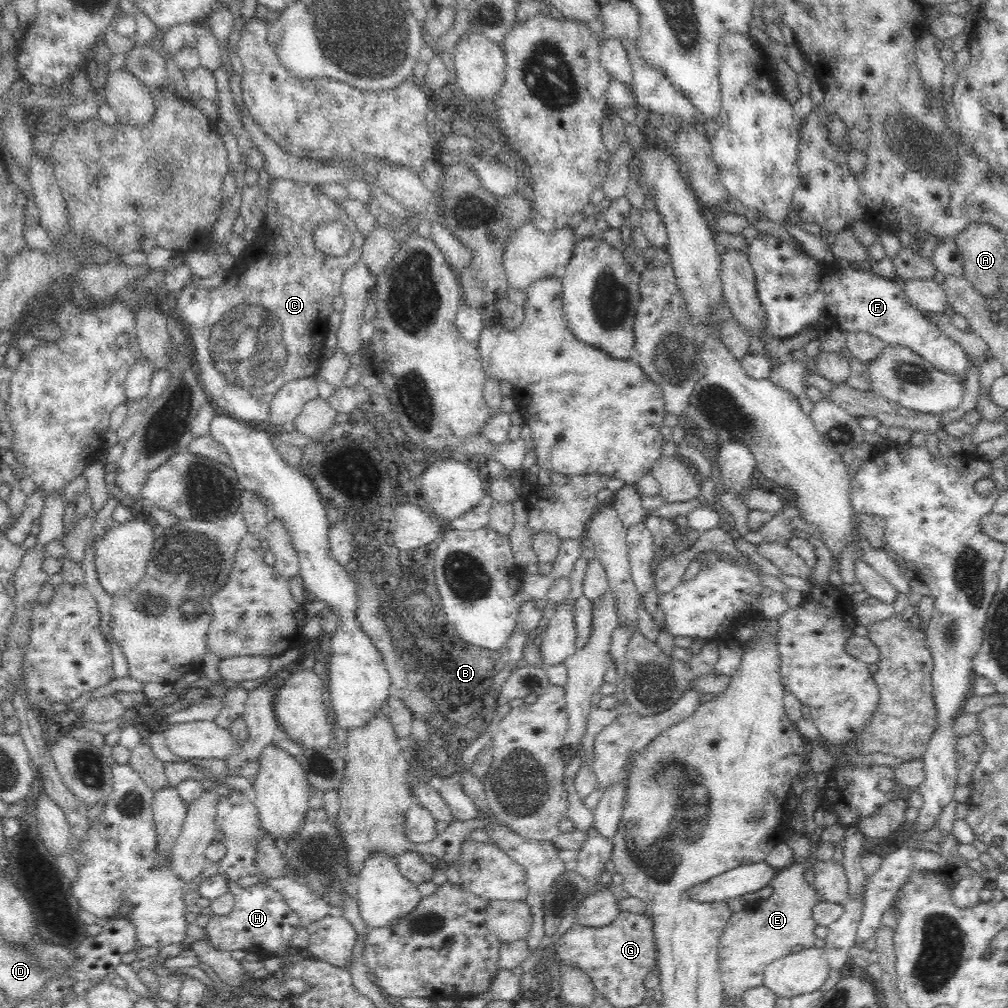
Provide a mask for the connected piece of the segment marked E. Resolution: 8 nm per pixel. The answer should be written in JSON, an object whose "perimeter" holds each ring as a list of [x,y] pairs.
{"perimeter":[[[795,833],[786,842],[794,851],[794,864],[784,870],[778,870],[770,885],[772,894],[762,900],[758,908],[733,912],[726,924],[717,953],[724,995],[740,1000],[742,992],[763,984],[763,972],[768,964],[790,956],[796,946],[812,949],[818,942],[814,908],[828,901],[822,899],[816,891],[816,886],[804,878],[806,870],[811,869],[814,857],[814,851],[809,844],[810,839],[806,834]]]}

